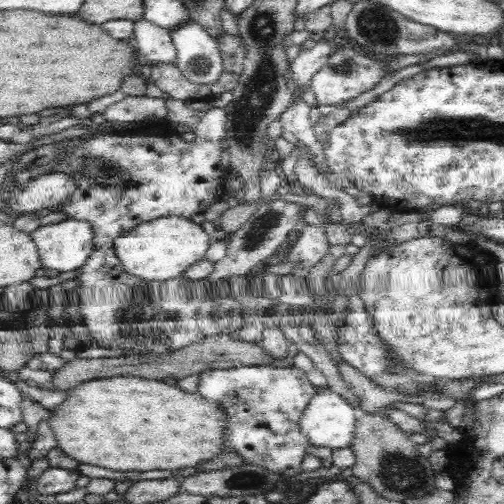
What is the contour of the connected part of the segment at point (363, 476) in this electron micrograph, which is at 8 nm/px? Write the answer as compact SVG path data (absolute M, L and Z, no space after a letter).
M357 412L354 427L349 447L355 454L355 461L349 467L361 484L368 482L384 498L395 501L422 496L435 487L431 463L418 453L418 446L409 438L410 433L402 431L379 412Z

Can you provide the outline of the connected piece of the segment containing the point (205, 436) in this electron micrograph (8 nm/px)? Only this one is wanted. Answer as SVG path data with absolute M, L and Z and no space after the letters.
M136 376L92 379L70 389L64 400L49 410L46 423L54 435L57 448L82 464L98 464L98 468L114 472L176 470L194 466L224 451L224 446L221 446L221 433L225 433L229 416L220 403L210 402L197 392L180 392L176 386Z

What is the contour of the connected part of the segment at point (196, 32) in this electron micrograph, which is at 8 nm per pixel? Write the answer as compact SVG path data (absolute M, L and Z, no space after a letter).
M190 19L168 31L183 79L196 84L217 81L222 72L222 59L215 38Z

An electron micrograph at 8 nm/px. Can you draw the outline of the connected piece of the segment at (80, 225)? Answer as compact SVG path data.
M76 219L40 225L29 234L37 247L42 272L76 271L82 267L93 249L93 229L88 223Z

